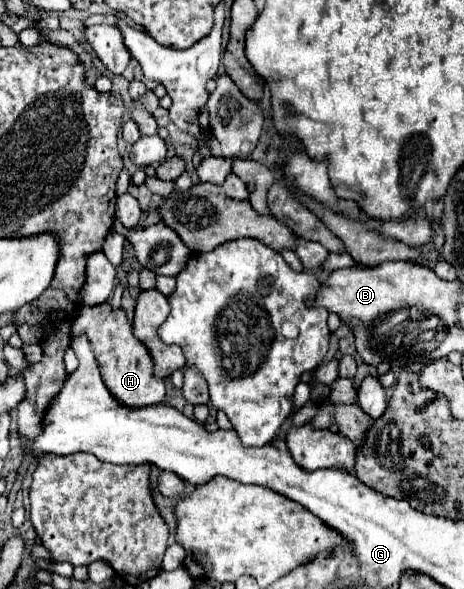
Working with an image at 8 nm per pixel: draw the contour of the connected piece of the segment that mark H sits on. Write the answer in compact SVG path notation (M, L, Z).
M109 304L99 306L83 306L73 324L71 324L71 338L85 334L95 350L95 358L101 366L103 380L109 392L127 408L145 408L151 404L165 402L165 384L161 378L153 376L153 358L149 356L147 348L133 336L131 322L127 320L125 312L111 310Z

